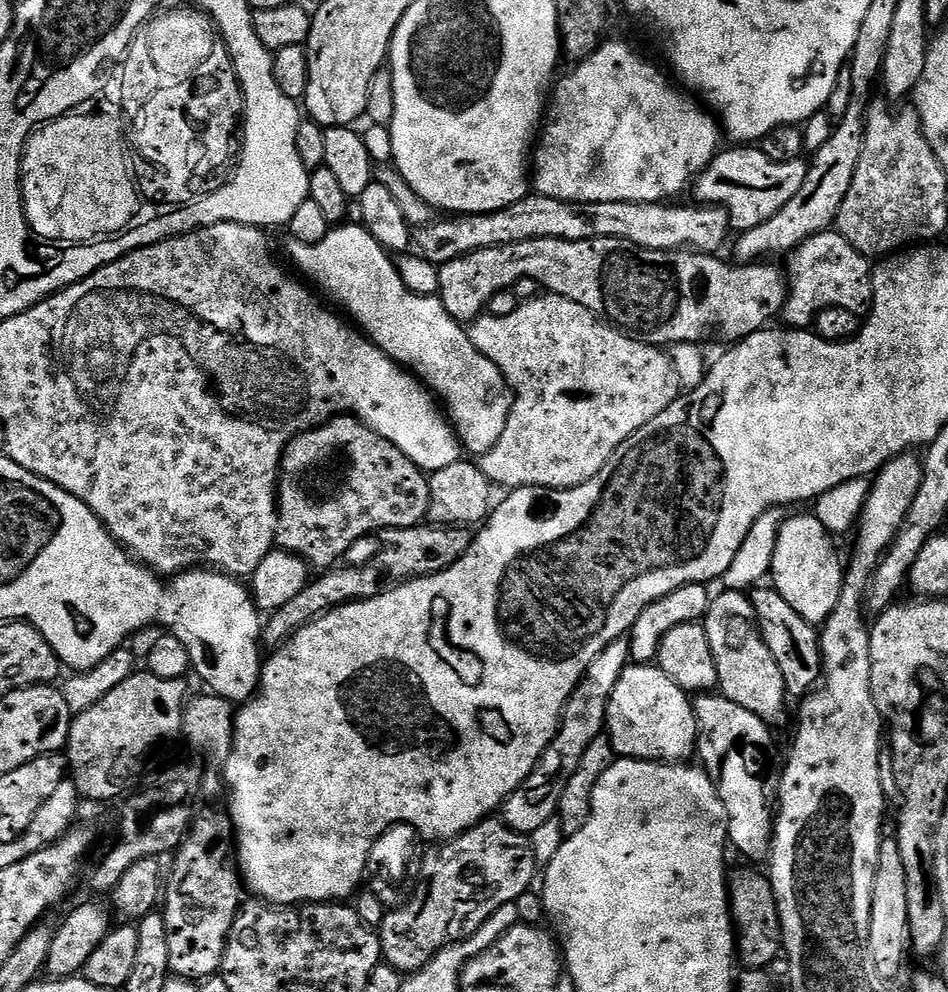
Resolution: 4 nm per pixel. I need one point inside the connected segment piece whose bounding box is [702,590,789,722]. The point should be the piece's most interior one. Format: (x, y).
(747, 674)

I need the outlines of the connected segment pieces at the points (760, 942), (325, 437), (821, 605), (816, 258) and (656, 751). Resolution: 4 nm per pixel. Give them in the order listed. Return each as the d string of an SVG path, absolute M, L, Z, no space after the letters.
M736 872L730 876L730 911L738 949L738 960L744 963L745 969L763 968L767 969L782 952L782 937L780 934L780 915L774 898L771 879L767 875L759 876L756 872Z
M351 414L333 416L331 420L318 427L310 429L308 432L301 432L299 436L293 436L288 443L288 448L284 451L284 457L280 459L280 470L278 473L278 487L276 489L276 543L277 549L284 549L293 552L295 556L301 556L305 564L316 570L327 570L337 563L339 556L344 556L363 536L379 534L385 528L414 528L417 527L427 517L428 499L430 490L428 489L428 476L424 469L420 468L402 450L398 450L386 438L382 438L377 432L370 431L361 420L357 420Z
M815 514L808 516L791 516L785 519L774 546L774 558L770 573L771 583L776 591L806 618L813 626L823 625L824 619L834 610L844 585L845 569L840 568L840 560L836 557L834 537L818 522Z
M835 230L814 234L792 252L787 253L788 297L782 320L793 330L808 330L816 323L816 315L827 308L841 308L864 314L872 307L872 273L869 257L863 256Z
M655 663L633 664L618 678L618 684L610 694L608 703L608 723L606 735L612 743L613 753L625 760L654 760L665 764L678 764L691 761L696 752L696 715L692 709L693 701L689 693L681 690L677 684L670 682L666 674Z

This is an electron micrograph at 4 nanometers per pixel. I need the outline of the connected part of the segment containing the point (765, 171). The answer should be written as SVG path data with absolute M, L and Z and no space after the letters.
M756 146L728 147L717 152L704 171L696 177L694 189L701 205L725 208L729 225L737 233L749 232L754 230L754 226L762 226L774 218L774 214L778 214L778 210L782 210L782 206L786 206L786 202L790 202L798 190L802 190L808 164L803 159L770 162L770 158L766 158L766 154L762 154Z

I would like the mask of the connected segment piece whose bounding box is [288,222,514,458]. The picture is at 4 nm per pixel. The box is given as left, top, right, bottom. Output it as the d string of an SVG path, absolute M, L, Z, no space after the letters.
M344 222L333 227L326 234L326 238L322 238L322 242L317 244L303 244L292 240L288 248L289 258L309 276L307 279L321 293L329 292L345 308L343 311L355 321L359 331L372 343L377 344L390 359L395 360L401 368L415 374L431 389L435 399L446 409L447 419L463 451L473 452L468 454L476 458L485 456L494 446L494 442L502 438L502 430L506 430L514 399L512 387L506 382L502 370L498 370L498 366L494 366L490 358L486 358L477 350L468 336L465 325L454 319L446 310L446 306L442 306L439 295L419 296L412 293L403 284L397 265L386 249L368 233L367 228L359 223L350 223Z

